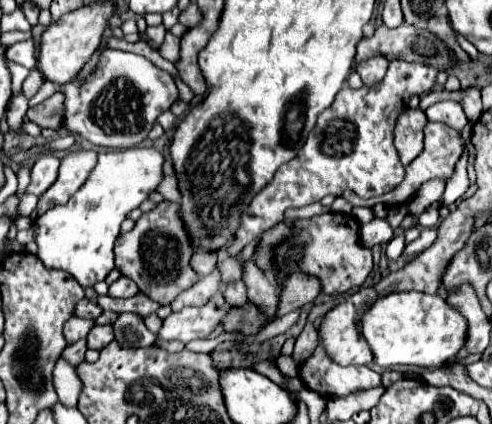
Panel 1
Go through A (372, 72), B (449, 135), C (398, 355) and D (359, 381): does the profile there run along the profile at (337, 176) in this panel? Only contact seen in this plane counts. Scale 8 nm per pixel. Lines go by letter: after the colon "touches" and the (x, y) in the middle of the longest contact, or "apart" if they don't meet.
A: touches (381, 78)
B: touches (378, 195)
C: apart
D: apart

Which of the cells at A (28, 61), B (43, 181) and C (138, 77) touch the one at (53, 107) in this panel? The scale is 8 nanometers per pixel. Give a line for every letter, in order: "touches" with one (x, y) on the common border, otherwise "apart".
A: apart
B: apart
C: touches (62, 108)

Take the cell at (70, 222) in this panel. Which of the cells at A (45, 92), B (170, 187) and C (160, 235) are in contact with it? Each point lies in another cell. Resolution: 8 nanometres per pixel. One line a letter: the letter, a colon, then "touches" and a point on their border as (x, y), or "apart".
A: apart
B: touches (162, 172)
C: touches (113, 250)

